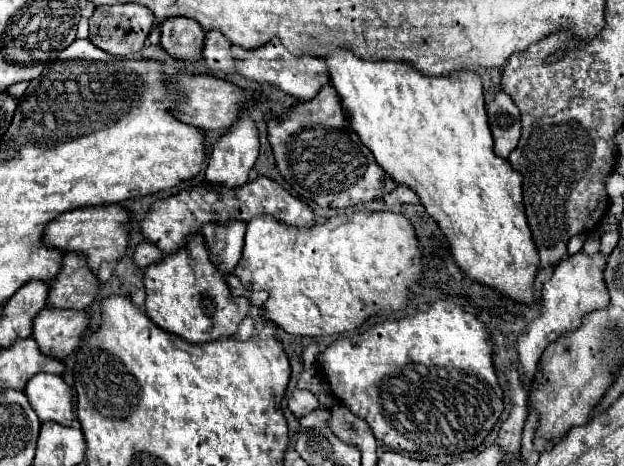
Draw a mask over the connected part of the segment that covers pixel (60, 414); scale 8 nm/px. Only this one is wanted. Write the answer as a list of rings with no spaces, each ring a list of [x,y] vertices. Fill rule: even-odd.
[[[36,373],[26,385],[26,397],[40,421],[54,421],[66,427],[72,425],[72,389],[62,377],[52,373]]]

